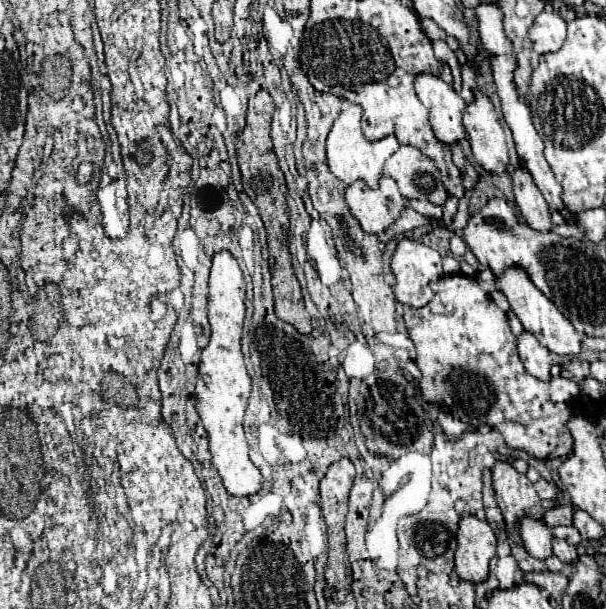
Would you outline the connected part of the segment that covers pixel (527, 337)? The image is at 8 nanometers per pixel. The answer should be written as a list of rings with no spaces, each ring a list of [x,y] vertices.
[[[524,332],[520,338],[518,338],[518,354],[520,354],[520,360],[524,364],[524,368],[538,380],[542,382],[548,382],[550,380],[550,368],[554,364],[552,360],[552,354],[548,348],[544,348],[536,338],[534,334],[530,332]]]

